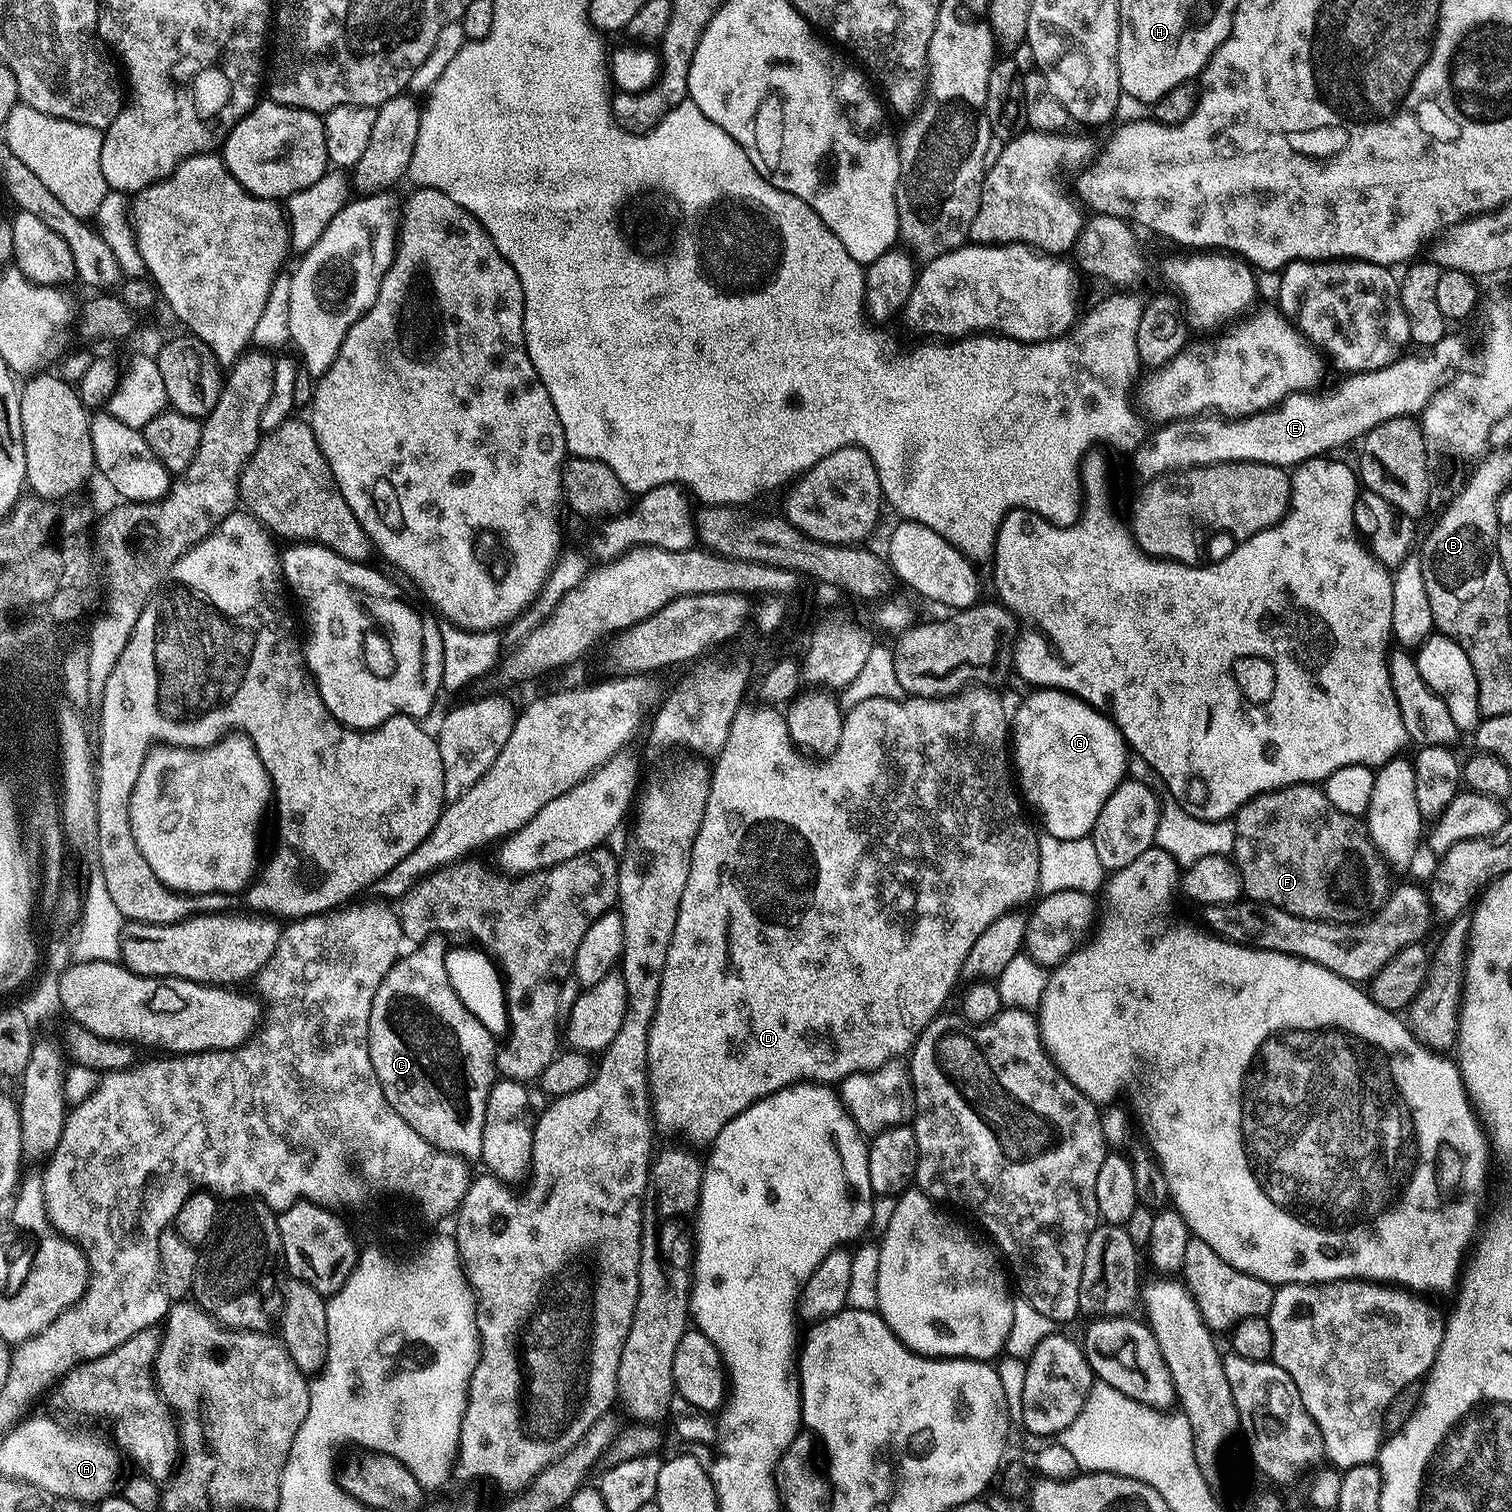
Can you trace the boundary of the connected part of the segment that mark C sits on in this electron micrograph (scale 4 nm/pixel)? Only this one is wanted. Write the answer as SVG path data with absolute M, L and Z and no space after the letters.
M437 934L419 941L413 947L416 949L405 951L386 978L382 978L382 986L378 986L378 994L374 994L374 1006L370 1006L368 1049L382 1094L386 1094L386 1102L402 1114L402 1122L406 1122L410 1130L418 1130L418 1134L438 1150L453 1152L455 1156L476 1162L480 1160L482 1150L486 1098L498 1079L498 1044L490 1030L486 1030L486 1026L462 1006L462 998L454 994L454 986L450 986L446 974L444 940L443 935Z

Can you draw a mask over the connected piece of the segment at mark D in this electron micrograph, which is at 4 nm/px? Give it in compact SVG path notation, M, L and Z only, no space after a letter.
M968 686L951 696L935 696L922 698L921 696L908 696L898 700L890 698L866 698L866 702L858 702L858 706L847 709L842 726L842 738L838 746L828 756L813 758L796 747L796 743L788 733L788 721L785 713L779 707L769 706L764 702L749 703L740 707L734 714L734 722L730 722L730 734L726 734L724 748L719 756L715 757L711 765L712 785L706 802L706 810L702 814L702 822L698 834L694 838L694 846L690 854L690 866L686 878L686 890L682 890L682 902L678 906L678 922L674 922L674 934L670 938L670 946L666 950L666 966L662 970L662 982L656 999L654 1018L648 1035L648 1094L652 1101L652 1118L657 1133L665 1132L668 1136L677 1136L685 1145L704 1144L711 1145L718 1138L722 1126L730 1122L738 1114L742 1114L756 1100L763 1096L774 1094L778 1090L788 1088L792 1084L801 1082L815 1082L828 1084L839 1082L855 1072L872 1072L884 1064L890 1064L907 1057L916 1039L921 1036L931 1020L941 1015L948 995L956 988L956 983L962 980L964 963L970 954L970 946L978 942L978 934L986 930L998 918L1007 916L1009 912L1019 909L1019 904L1031 901L1038 892L1038 832L1028 825L1024 812L1020 809L1021 797L1018 795L1017 785L1014 783L1013 773L1010 771L1010 712L1004 709L1000 696L988 686Z

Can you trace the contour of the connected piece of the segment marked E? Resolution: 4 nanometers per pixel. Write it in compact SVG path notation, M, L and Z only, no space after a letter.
M1445 334L1438 343L1421 352L1424 352L1421 356L1405 354L1390 366L1373 372L1345 375L1344 381L1333 392L1326 392L1322 396L1316 396L1320 394L1312 392L1289 392L1286 399L1280 401L1276 407L1255 412L1252 416L1217 418L1212 414L1201 414L1189 416L1187 420L1173 420L1165 423L1157 427L1160 429L1153 436L1151 433L1147 442L1135 449L1133 456L1136 457L1133 458L1132 464L1136 467L1137 474L1144 476L1145 481L1149 481L1166 472L1179 472L1181 468L1200 468L1203 464L1225 464L1235 460L1249 460L1263 464L1276 464L1282 469L1287 469L1288 464L1299 466L1305 460L1327 457L1335 453L1332 452L1335 448L1340 448L1351 440L1359 441L1370 430L1374 430L1374 426L1390 418L1415 417L1423 413L1430 398L1442 387L1449 373L1457 367L1455 364L1460 360L1460 340L1452 334Z

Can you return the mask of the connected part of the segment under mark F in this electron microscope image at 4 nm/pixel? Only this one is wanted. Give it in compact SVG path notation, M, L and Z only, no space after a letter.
M1291 784L1285 788L1276 788L1273 792L1259 792L1252 800L1248 800L1239 808L1234 817L1236 837L1231 855L1234 857L1236 869L1240 872L1240 881L1244 887L1243 895L1247 899L1256 901L1257 904L1269 904L1275 908L1286 910L1298 918L1310 918L1311 920L1328 920L1331 924L1359 924L1367 920L1373 912L1377 912L1388 900L1390 883L1388 875L1390 869L1384 863L1376 847L1372 845L1372 839L1368 837L1368 825L1361 817L1342 814L1338 806L1330 806L1323 787L1316 784Z

